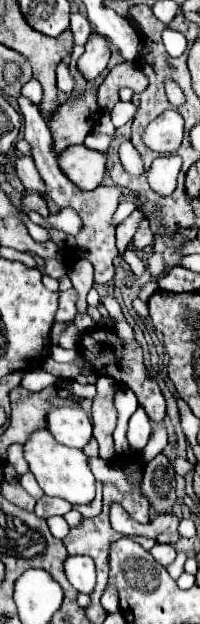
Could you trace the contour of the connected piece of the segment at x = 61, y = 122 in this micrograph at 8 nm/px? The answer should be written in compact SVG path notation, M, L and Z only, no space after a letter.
M85 90L79 96L69 96L49 120L55 152L63 152L73 144L83 144L85 136L93 130L101 114L103 110L99 108L97 96L91 90Z

